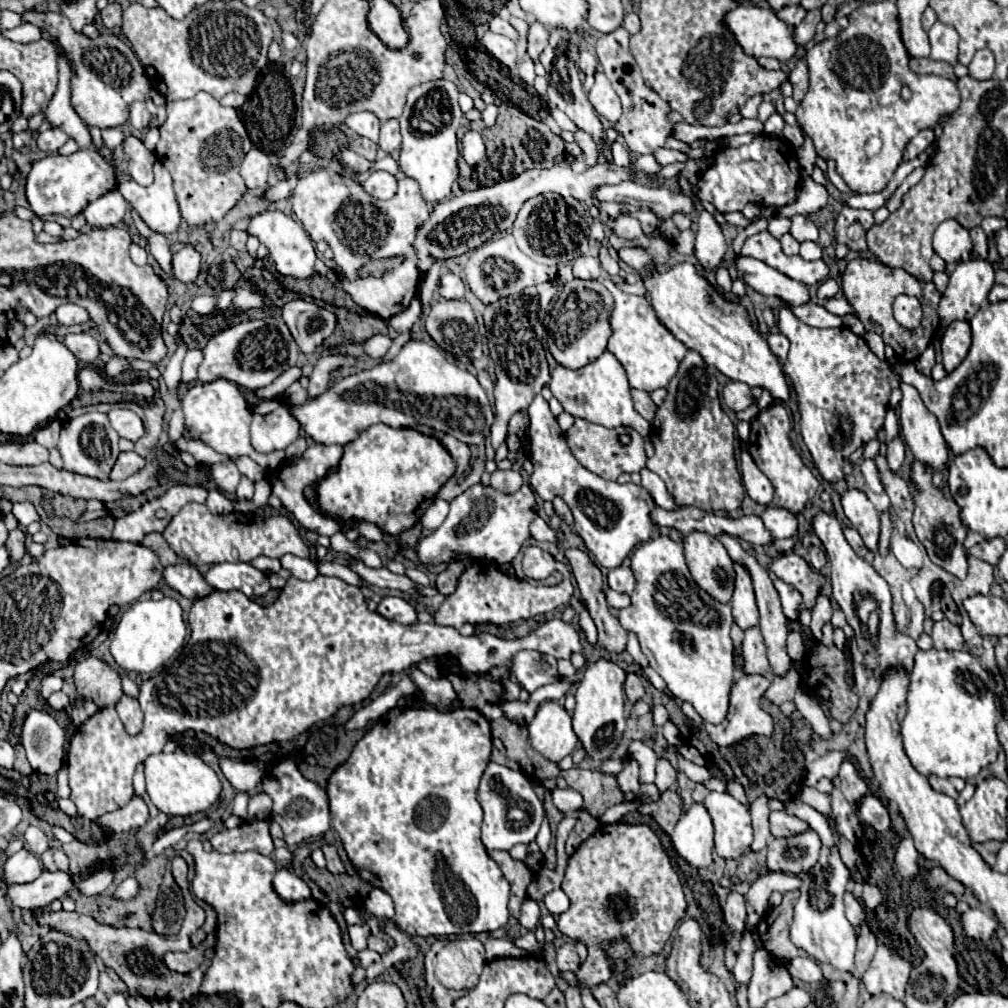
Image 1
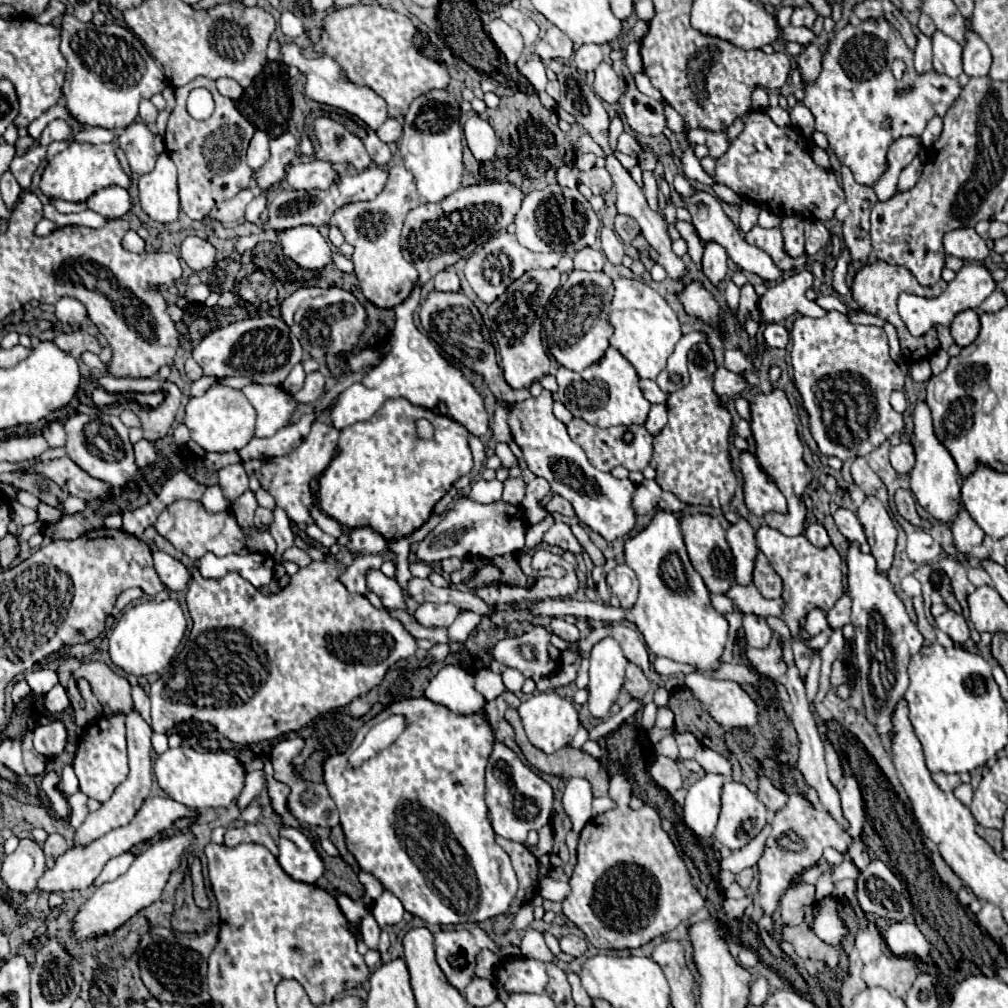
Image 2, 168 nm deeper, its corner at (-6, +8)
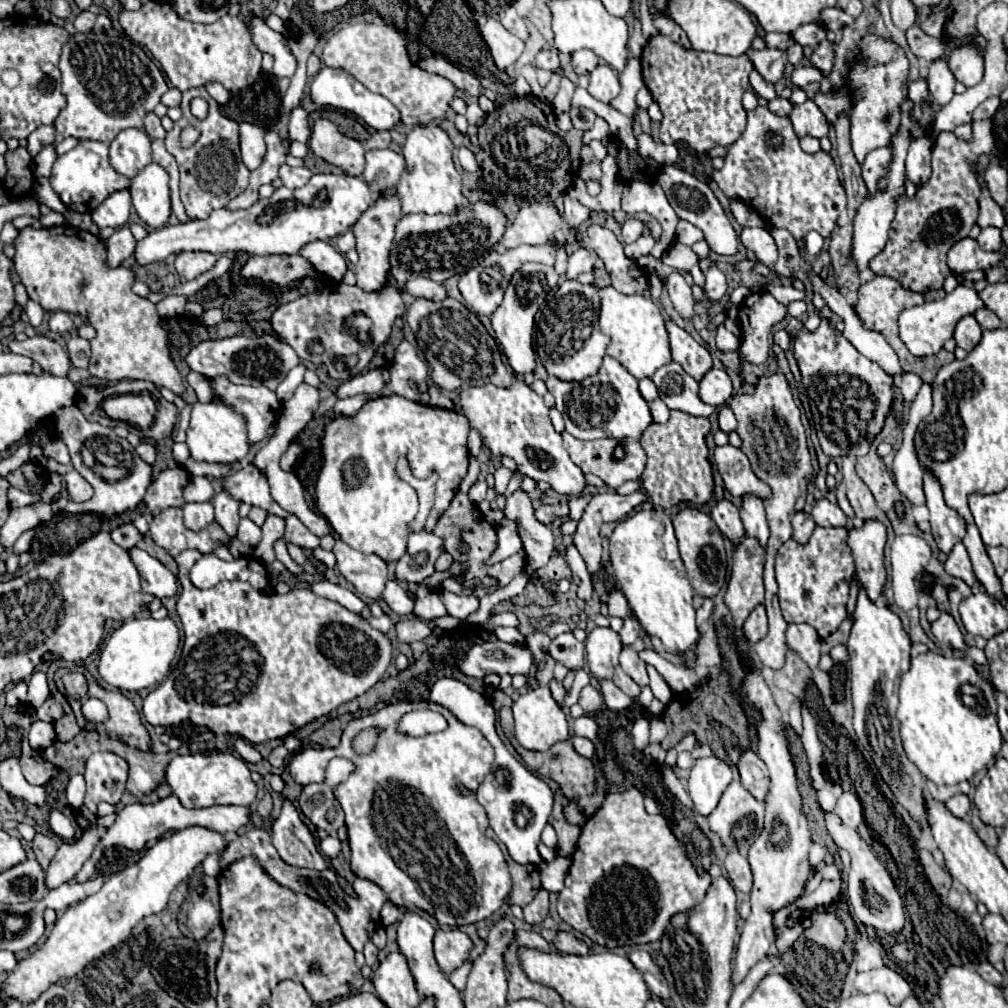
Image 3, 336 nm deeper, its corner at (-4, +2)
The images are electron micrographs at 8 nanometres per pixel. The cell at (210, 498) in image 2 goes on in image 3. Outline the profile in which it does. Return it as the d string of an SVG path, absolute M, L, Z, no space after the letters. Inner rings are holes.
M209 501L205 503L187 503L183 507L185 525L189 529L203 529L213 521L213 505Z

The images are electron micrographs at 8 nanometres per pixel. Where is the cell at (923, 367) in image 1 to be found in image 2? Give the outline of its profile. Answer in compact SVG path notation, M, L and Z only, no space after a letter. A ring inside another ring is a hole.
M921 359L921 361L913 363L913 365L911 365L911 377L913 377L913 381L917 381L917 383L925 383L925 381L931 377L929 361L927 361L927 359Z

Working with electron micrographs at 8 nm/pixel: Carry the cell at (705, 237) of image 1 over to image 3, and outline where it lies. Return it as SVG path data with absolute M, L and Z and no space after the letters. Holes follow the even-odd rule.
M711 265L705 273L707 281L705 281L705 293L707 293L707 299L709 301L719 301L725 297L727 293L727 279L725 279L725 273L721 269L717 269L715 265Z

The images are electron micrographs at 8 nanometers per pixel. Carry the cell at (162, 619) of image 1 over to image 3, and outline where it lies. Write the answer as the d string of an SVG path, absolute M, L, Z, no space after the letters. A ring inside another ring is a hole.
M171 617L129 619L107 639L99 657L99 673L109 685L121 691L139 691L159 685L170 673L171 661L179 649L179 643L180 631Z

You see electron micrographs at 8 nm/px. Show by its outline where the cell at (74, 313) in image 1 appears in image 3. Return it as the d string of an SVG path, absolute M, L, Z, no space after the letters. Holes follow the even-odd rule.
M55 311L55 313L51 313L51 319L49 319L49 329L53 331L53 333L69 333L71 329L73 329L73 319L71 319L71 315L69 313L65 313L65 311Z

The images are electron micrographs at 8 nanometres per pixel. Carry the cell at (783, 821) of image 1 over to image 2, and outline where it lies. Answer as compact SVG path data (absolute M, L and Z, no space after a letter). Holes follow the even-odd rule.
M759 771L759 791L757 791L757 797L767 805L769 813L775 813L777 809L785 807L785 803L787 803L787 797L783 795L783 791L777 789L773 785L773 781L769 777L765 777L763 771Z

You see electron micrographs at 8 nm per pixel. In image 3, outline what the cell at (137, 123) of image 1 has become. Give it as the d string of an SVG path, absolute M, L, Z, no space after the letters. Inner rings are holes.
M147 113L145 117L145 131L151 139L163 139L165 137L165 129L161 127L161 121L155 113Z

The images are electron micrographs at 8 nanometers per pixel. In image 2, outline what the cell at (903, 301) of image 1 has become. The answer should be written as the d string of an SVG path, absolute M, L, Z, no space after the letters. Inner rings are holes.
M967 263L963 265L963 269L957 273L957 277L947 285L947 289L939 297L927 299L927 297L911 295L911 293L901 293L899 295L899 315L903 323L907 325L909 333L913 337L921 337L937 325L949 327L957 313L965 309L977 309L983 303L983 299L987 299L993 291L995 291L995 281L991 279L991 273L979 263Z

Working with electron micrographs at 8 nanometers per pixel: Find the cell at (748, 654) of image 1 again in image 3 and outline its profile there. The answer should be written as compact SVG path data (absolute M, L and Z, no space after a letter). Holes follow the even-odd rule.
M759 605L751 611L747 621L743 623L743 633L745 633L747 641L751 641L751 643L757 643L767 635L767 615L765 615L763 605Z

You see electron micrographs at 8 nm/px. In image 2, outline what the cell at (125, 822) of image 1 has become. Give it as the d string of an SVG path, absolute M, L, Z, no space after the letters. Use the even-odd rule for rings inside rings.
M131 711L127 715L127 749L129 749L129 775L127 779L113 791L111 799L105 801L101 805L99 811L89 813L89 817L83 821L83 825L75 831L75 847L85 847L91 841L99 839L101 835L109 833L111 829L123 827L127 825L135 813L139 811L141 803L149 797L149 789L151 789L151 727L141 719L141 715L137 711Z

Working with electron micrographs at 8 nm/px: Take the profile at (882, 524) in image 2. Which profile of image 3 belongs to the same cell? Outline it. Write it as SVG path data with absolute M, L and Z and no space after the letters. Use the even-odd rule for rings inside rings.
M867 519L861 527L849 531L849 547L855 559L859 583L867 589L871 601L883 593L887 569L883 563L883 551L887 543L887 529L877 519Z

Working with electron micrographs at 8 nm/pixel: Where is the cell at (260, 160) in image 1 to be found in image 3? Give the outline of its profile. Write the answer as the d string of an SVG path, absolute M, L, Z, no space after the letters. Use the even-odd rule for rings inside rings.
M241 123L241 157L247 169L257 169L265 157L263 129L251 123Z

